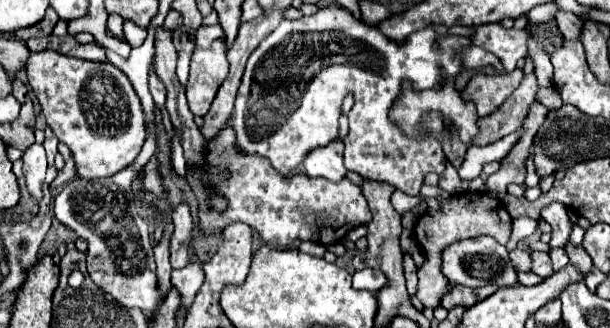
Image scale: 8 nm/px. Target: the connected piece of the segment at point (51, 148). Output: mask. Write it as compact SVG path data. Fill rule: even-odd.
M44 128L44 134L46 134L46 138L44 138L44 148L46 148L46 154L48 154L48 164L52 166L54 164L54 156L56 156L56 146L58 146L58 138L52 134L52 130L50 128Z

